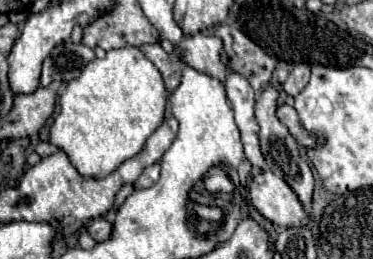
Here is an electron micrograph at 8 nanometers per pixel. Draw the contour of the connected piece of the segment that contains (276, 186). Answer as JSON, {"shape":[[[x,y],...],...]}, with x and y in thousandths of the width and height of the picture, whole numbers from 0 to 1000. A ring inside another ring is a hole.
{"shape":[[[686,660],[681,691],[665,714],[670,776],[686,799],[686,815],[724,846],[735,869],[756,876],[794,876],[820,869],[820,815],[799,768],[799,753],[783,737],[783,722],[740,683],[724,660]]]}

